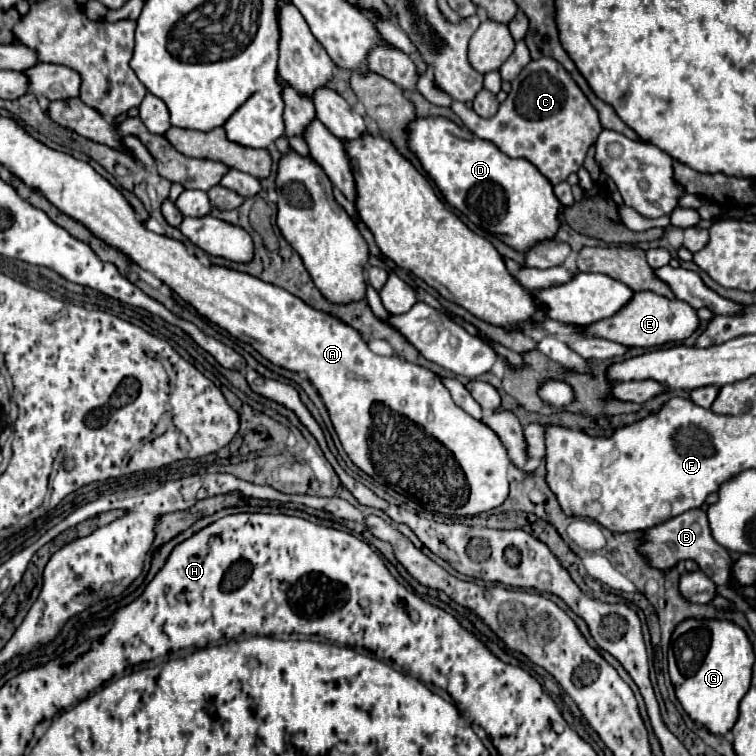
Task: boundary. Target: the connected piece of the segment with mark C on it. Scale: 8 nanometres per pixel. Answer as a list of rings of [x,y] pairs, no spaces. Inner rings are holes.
[[[551,57],[531,61],[519,73],[519,77],[511,83],[507,99],[493,117],[483,119],[461,101],[453,101],[451,109],[473,135],[495,143],[509,157],[523,157],[531,161],[553,185],[565,181],[583,165],[587,149],[595,143],[603,129],[597,111],[583,91]]]

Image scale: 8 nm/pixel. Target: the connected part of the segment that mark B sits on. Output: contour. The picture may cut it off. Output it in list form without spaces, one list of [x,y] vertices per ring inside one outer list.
[[[691,509],[685,511],[665,523],[659,523],[655,527],[651,527],[649,531],[643,533],[643,541],[639,545],[639,553],[649,561],[649,565],[653,569],[659,569],[663,573],[669,573],[673,567],[677,567],[679,561],[687,561],[693,559],[697,561],[697,565],[701,567],[701,571],[715,581],[715,585],[731,585],[731,557],[727,553],[725,547],[721,547],[711,531],[709,531],[709,523],[707,523],[707,515],[703,509]]]

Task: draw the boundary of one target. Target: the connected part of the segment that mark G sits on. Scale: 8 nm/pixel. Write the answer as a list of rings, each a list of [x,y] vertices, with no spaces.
[[[683,621],[671,635],[669,675],[681,707],[713,735],[725,735],[739,717],[739,703],[751,685],[755,651],[741,627],[729,621]]]

